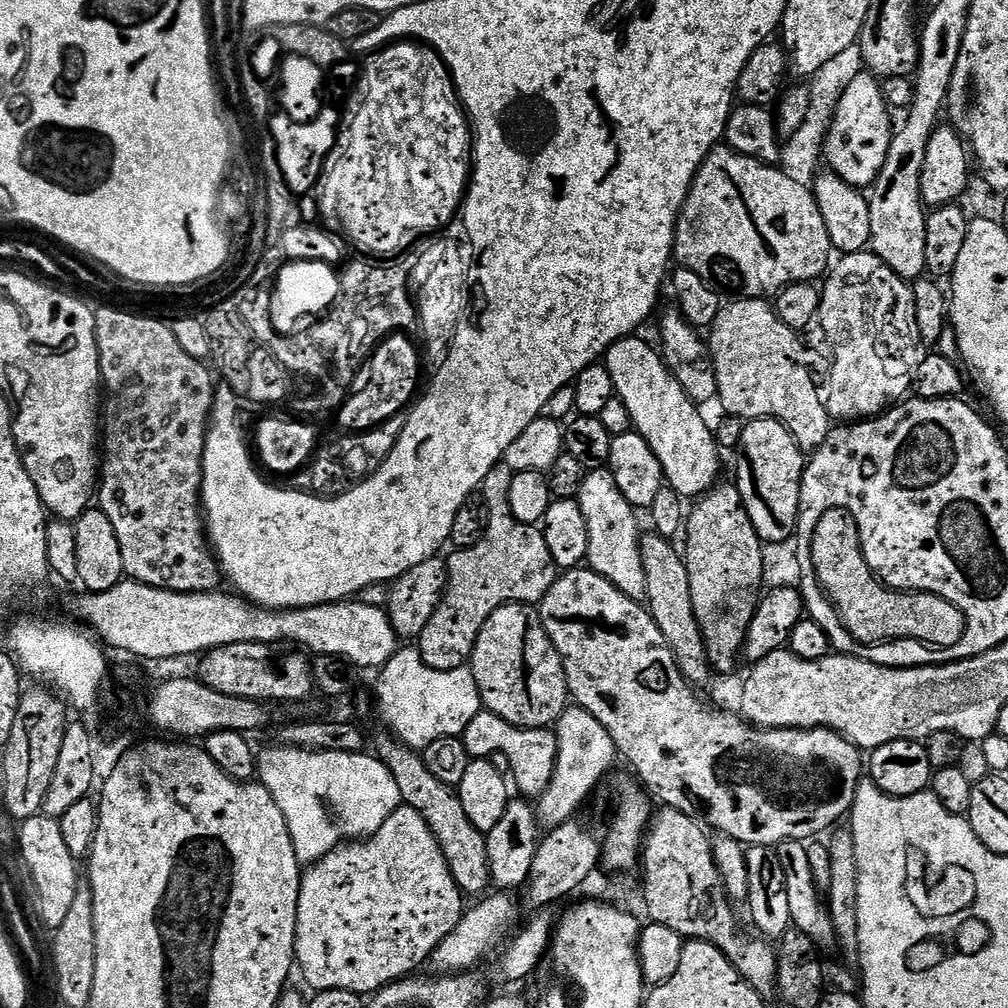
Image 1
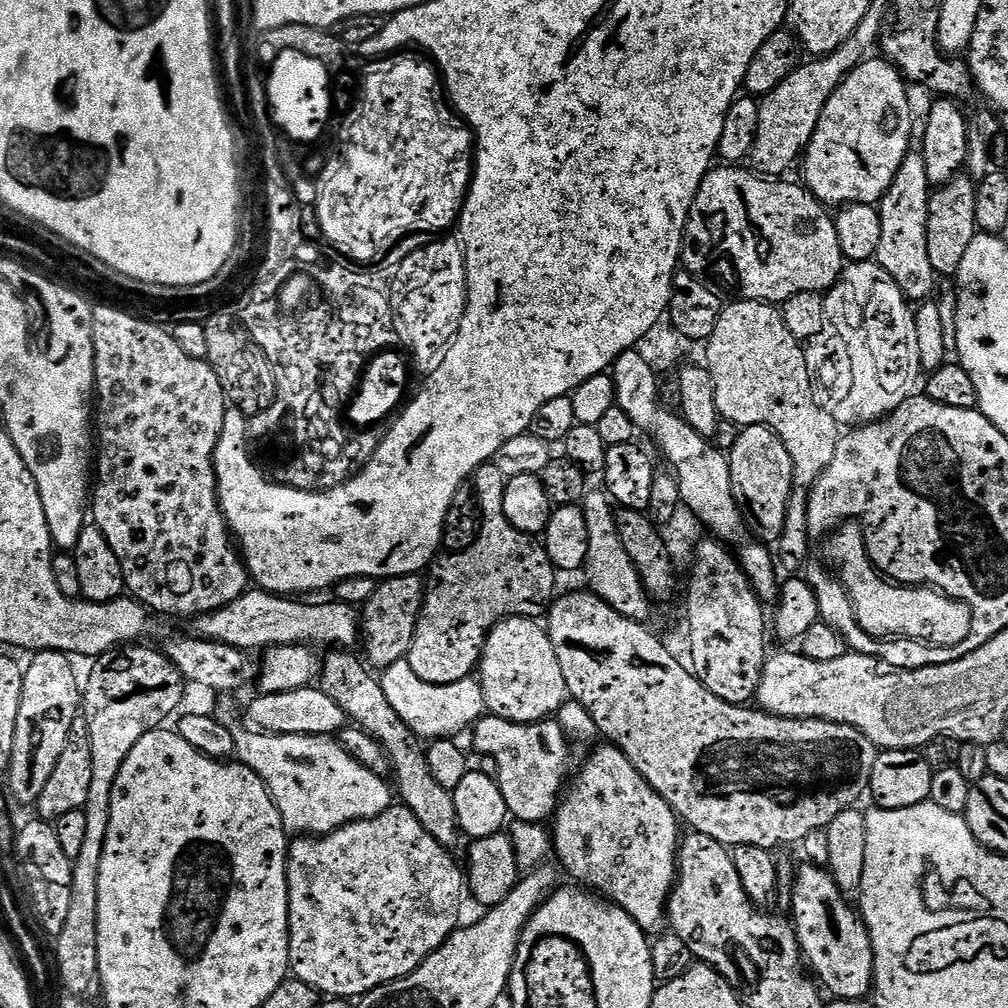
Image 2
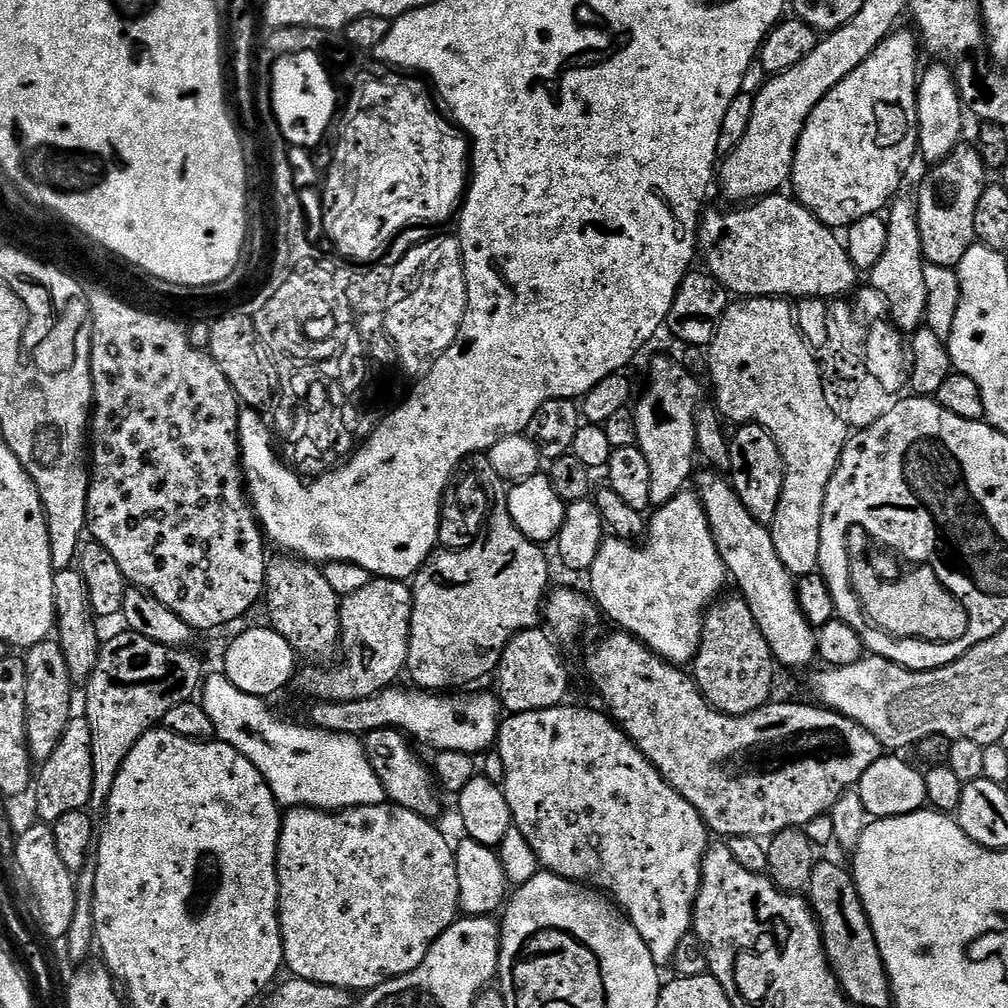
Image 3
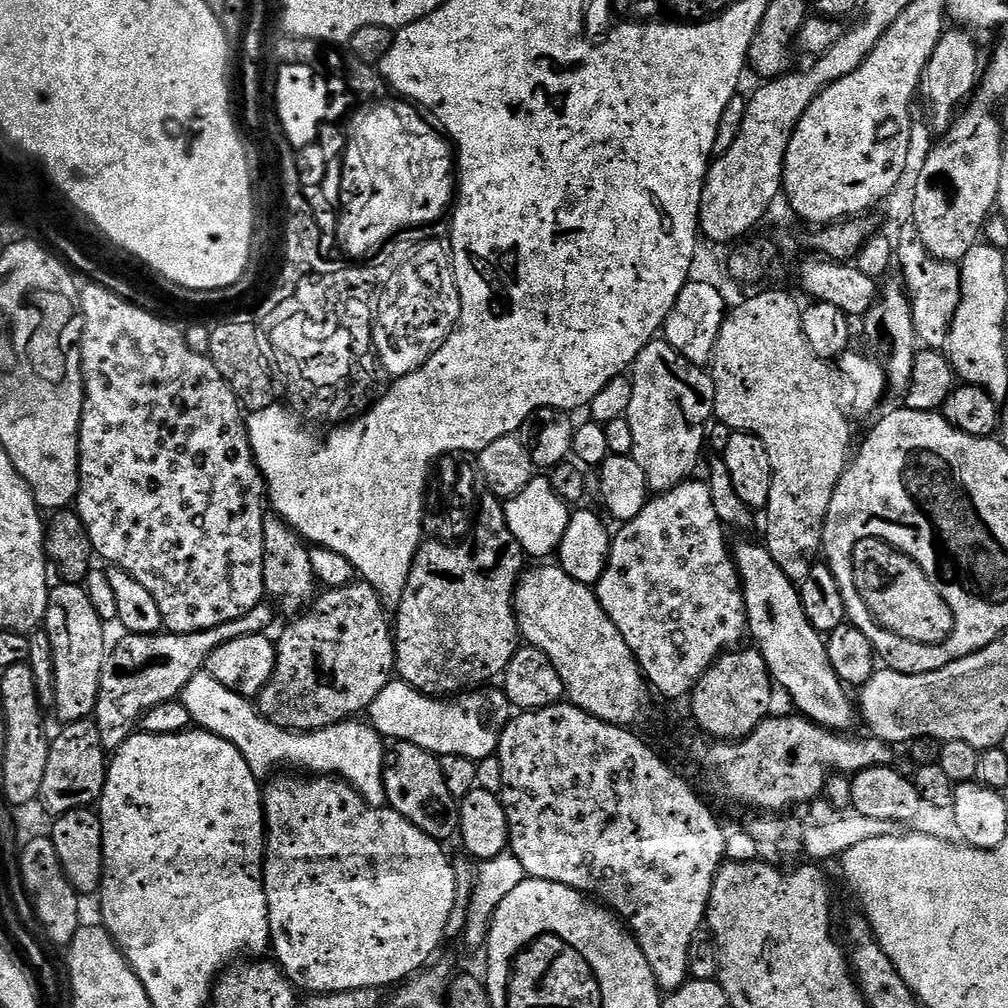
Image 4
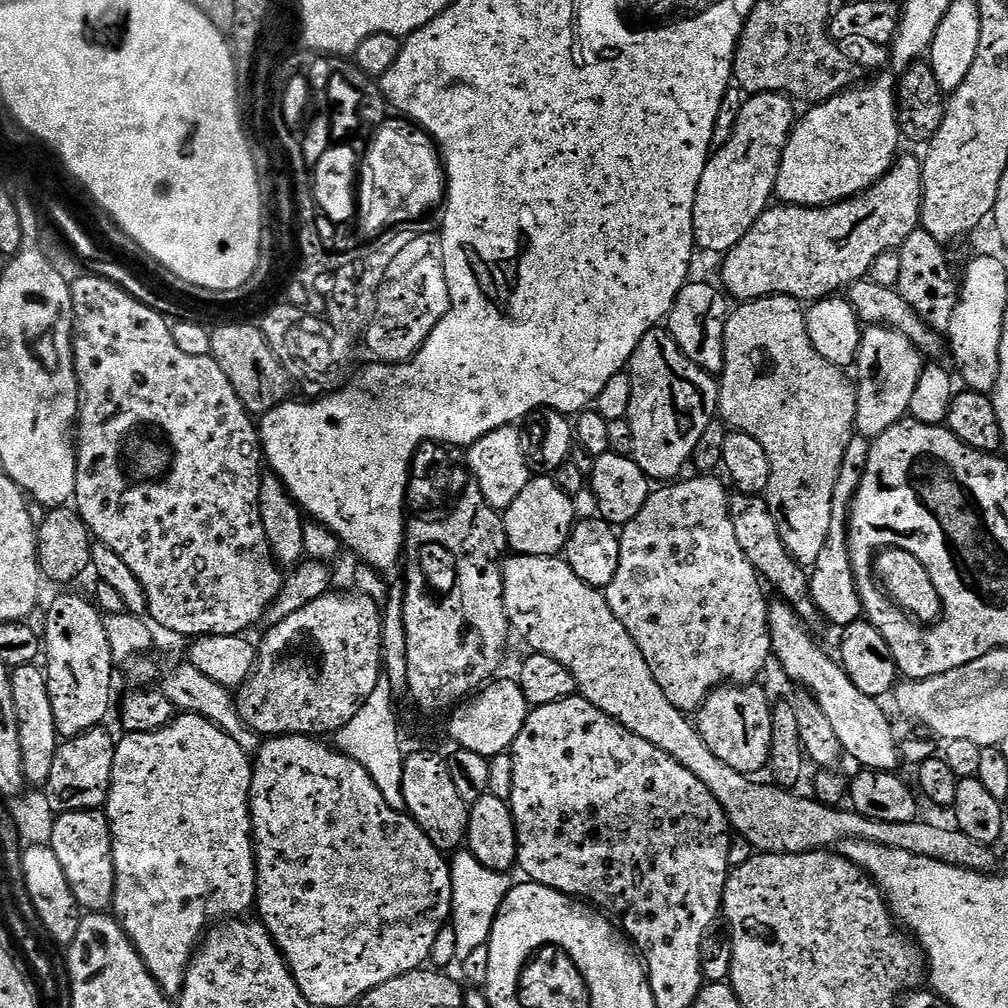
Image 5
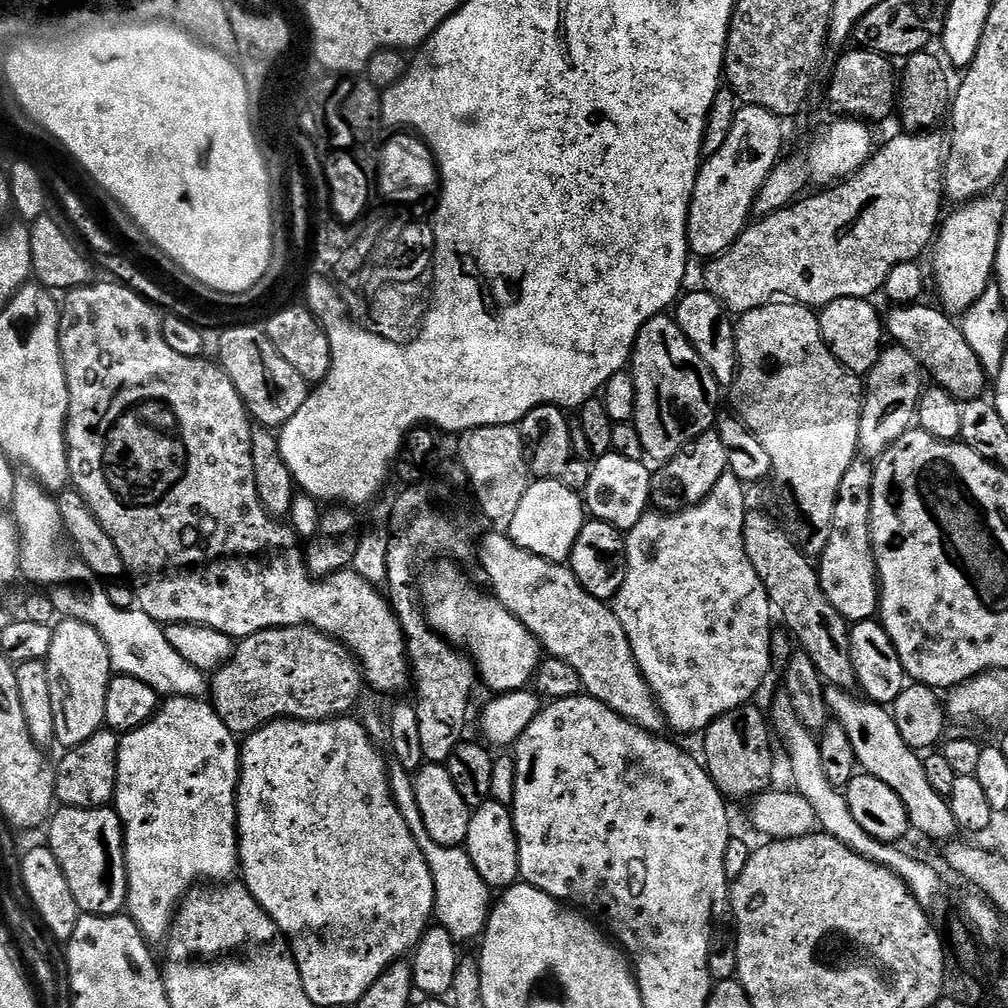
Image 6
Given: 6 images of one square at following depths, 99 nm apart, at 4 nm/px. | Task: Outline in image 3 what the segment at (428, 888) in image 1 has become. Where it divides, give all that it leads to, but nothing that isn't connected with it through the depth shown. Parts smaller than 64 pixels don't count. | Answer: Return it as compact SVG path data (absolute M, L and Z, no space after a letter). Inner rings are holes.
M391 802L374 806L358 806L339 810L318 808L294 808L283 813L280 822L280 841L276 851L276 873L280 887L280 933L284 943L284 962L293 977L322 982L326 986L338 986L349 990L376 988L388 980L398 978L414 970L426 958L430 946L458 918L458 870L453 845L436 829L437 825L424 816L414 814Z

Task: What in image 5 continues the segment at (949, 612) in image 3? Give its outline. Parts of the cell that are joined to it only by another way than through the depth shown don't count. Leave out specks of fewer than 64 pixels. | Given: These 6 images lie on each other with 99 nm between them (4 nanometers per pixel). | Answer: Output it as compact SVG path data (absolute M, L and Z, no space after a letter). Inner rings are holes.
M892 544L868 546L868 560L862 562L862 568L868 570L868 588L874 588L874 600L902 614L912 626L920 630L930 630L932 618L938 610L938 596L930 572L906 550L900 550Z

